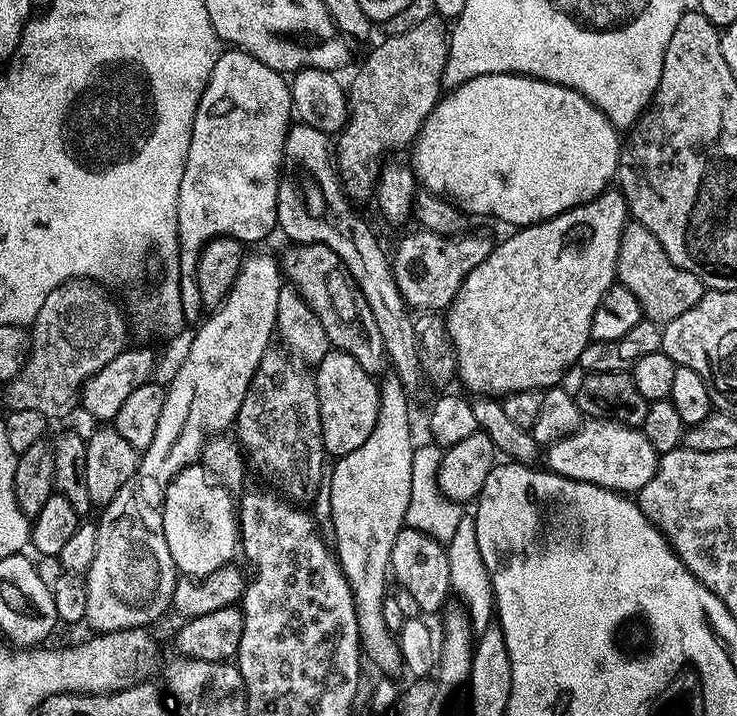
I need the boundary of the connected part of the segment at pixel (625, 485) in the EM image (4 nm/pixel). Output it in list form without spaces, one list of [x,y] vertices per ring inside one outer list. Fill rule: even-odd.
[[[604,417],[585,419],[570,435],[547,445],[547,469],[572,480],[586,481],[614,492],[636,494],[657,472],[660,454],[654,450],[643,429],[628,427]]]

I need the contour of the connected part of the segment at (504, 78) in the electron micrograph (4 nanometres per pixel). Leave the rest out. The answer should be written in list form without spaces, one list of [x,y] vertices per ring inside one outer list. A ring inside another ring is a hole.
[[[495,72],[489,76],[475,76],[473,80],[467,80],[466,83],[459,84],[457,88],[451,89],[447,94],[441,95],[434,110],[421,126],[420,135],[411,145],[410,167],[416,173],[419,187],[423,191],[447,198],[464,214],[473,212],[476,216],[493,216],[494,219],[501,220],[504,224],[516,224],[512,226],[541,224],[543,220],[549,220],[566,210],[576,208],[579,204],[593,200],[613,183],[622,147],[621,137],[616,136],[619,136],[618,129],[608,121],[606,114],[602,114],[602,110],[595,108],[582,93],[575,92],[574,89],[561,84],[552,84],[549,80],[517,76],[510,72]]]

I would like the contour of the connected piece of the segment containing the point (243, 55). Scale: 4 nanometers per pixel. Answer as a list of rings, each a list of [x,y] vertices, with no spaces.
[[[221,51],[196,104],[190,150],[186,154],[186,170],[178,190],[178,259],[175,266],[179,270],[179,304],[185,323],[199,323],[206,306],[202,302],[197,278],[200,251],[204,245],[218,236],[229,236],[245,245],[256,244],[266,239],[272,231],[277,231],[279,184],[285,163],[284,143],[293,120],[292,90],[289,81],[281,73],[258,62],[258,58],[249,52]]]

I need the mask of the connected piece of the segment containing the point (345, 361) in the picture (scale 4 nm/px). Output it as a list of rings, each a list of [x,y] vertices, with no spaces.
[[[335,350],[328,351],[322,362],[315,365],[314,375],[325,453],[329,457],[339,458],[350,454],[350,450],[358,450],[358,446],[370,438],[370,430],[374,430],[378,422],[380,389],[377,381],[369,372],[362,370],[350,354]]]

